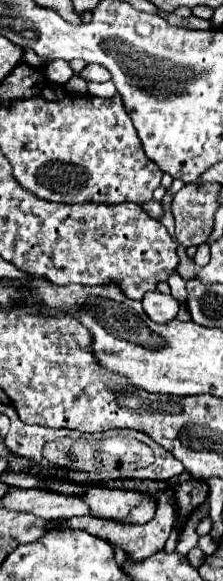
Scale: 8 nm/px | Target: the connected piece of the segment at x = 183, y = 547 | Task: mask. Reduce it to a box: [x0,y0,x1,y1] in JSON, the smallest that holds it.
[177,511,205,555]

